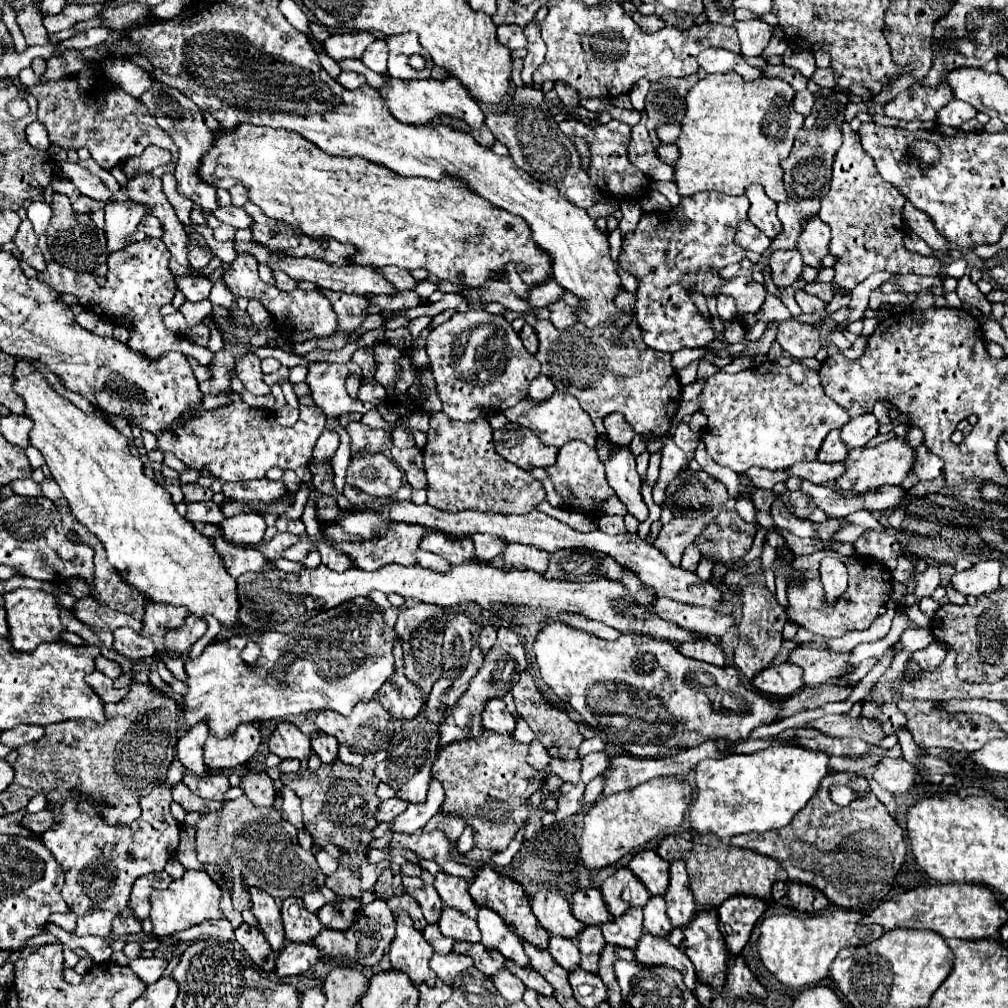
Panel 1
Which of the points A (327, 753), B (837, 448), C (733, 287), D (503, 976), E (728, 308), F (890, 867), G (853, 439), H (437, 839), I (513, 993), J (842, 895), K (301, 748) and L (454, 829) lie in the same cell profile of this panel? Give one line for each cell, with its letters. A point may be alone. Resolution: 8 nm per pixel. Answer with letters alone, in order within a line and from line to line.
A
B
C
D I
E
F J
G
H
K
L

